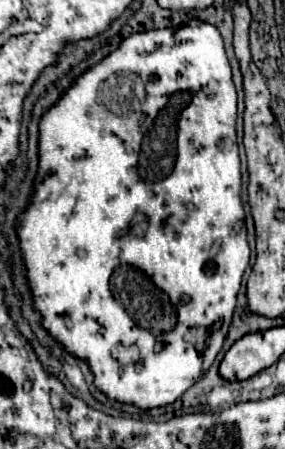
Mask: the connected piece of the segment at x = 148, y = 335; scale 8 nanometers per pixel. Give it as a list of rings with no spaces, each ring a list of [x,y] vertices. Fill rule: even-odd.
[[[190,21],[180,29],[142,31],[126,37],[116,51],[112,51],[100,63],[78,75],[76,81],[60,95],[60,99],[40,117],[36,193],[32,195],[32,203],[26,207],[26,211],[16,217],[16,235],[22,251],[22,261],[26,267],[26,279],[32,291],[32,307],[34,311],[42,313],[42,327],[70,355],[88,363],[94,375],[94,385],[108,399],[120,403],[132,403],[140,409],[170,405],[184,391],[188,391],[198,379],[202,379],[204,373],[214,363],[224,343],[230,317],[234,313],[242,275],[250,261],[250,247],[246,241],[246,227],[244,227],[244,209],[240,201],[240,183],[242,183],[240,159],[236,145],[236,89],[232,83],[224,41],[214,25],[202,21]],[[132,75],[138,75],[144,87],[134,85]],[[178,91],[202,91],[202,95],[178,95]],[[118,343],[124,345],[134,343],[140,351],[140,359],[136,363],[122,365],[118,359],[112,357],[112,349]]]

